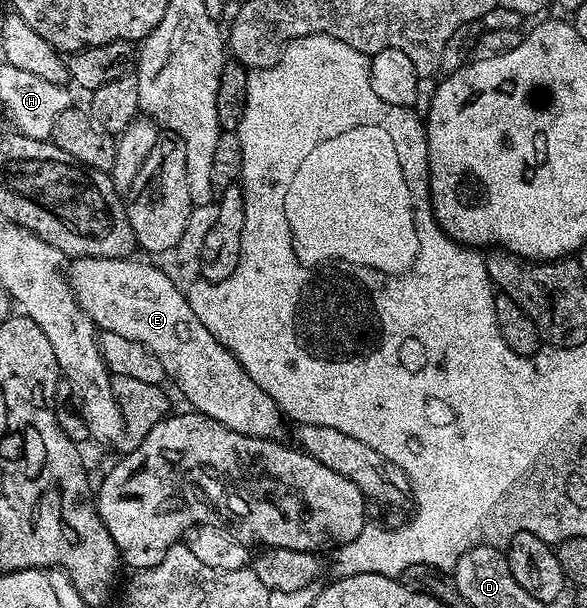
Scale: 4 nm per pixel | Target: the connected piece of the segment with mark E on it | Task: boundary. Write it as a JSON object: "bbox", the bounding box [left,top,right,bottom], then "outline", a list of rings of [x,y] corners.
{"bbox":[66,256,285,440],"outline":[[[93,256],[75,257],[67,265],[66,275],[76,300],[86,310],[86,314],[100,332],[122,334],[122,338],[130,338],[130,342],[142,342],[162,362],[162,370],[169,381],[176,383],[176,388],[189,400],[191,407],[204,416],[214,418],[222,426],[234,430],[238,434],[246,434],[263,440],[275,440],[283,437],[285,417],[280,407],[246,374],[246,370],[238,362],[238,358],[226,345],[214,338],[202,322],[198,322],[198,314],[190,306],[187,295],[166,273],[152,264],[143,264],[137,258],[94,258]]]}

